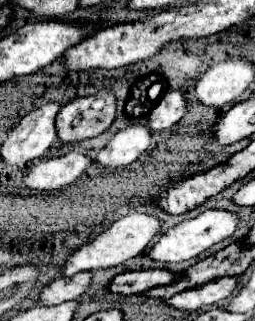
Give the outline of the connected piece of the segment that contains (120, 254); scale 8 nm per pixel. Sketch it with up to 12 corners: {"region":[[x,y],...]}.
{"region":[[131,212],[77,248],[61,274],[119,266],[161,232]]}

